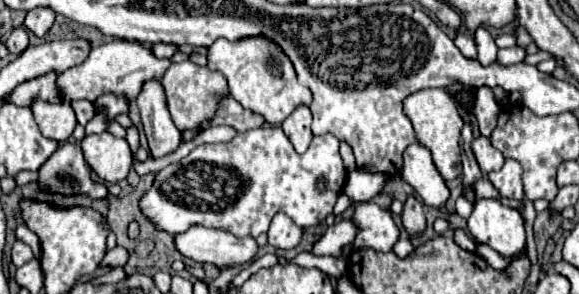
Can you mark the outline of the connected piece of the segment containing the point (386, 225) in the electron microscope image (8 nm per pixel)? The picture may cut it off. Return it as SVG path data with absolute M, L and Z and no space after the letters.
M355 203L353 221L359 225L359 237L353 243L355 249L371 247L387 253L393 251L393 245L399 241L399 227L391 215L375 203Z

